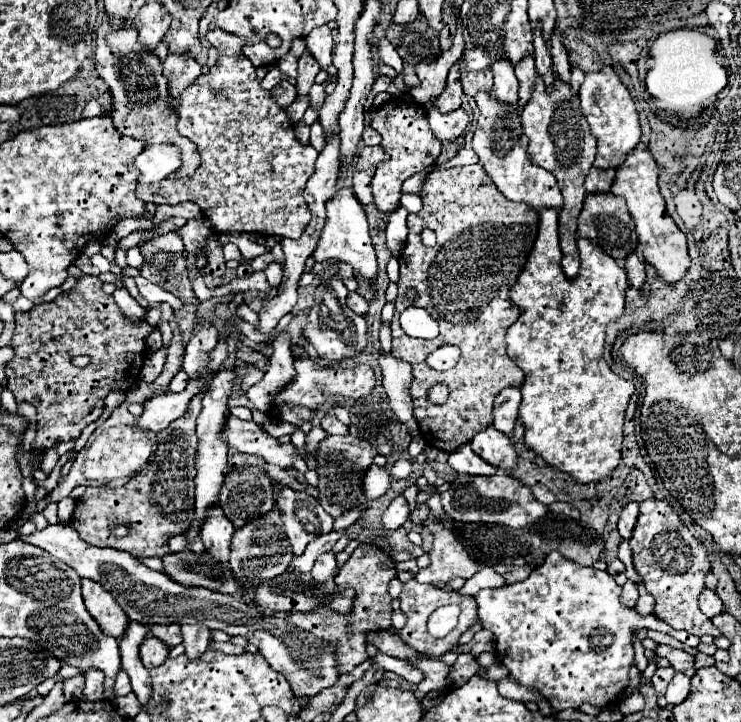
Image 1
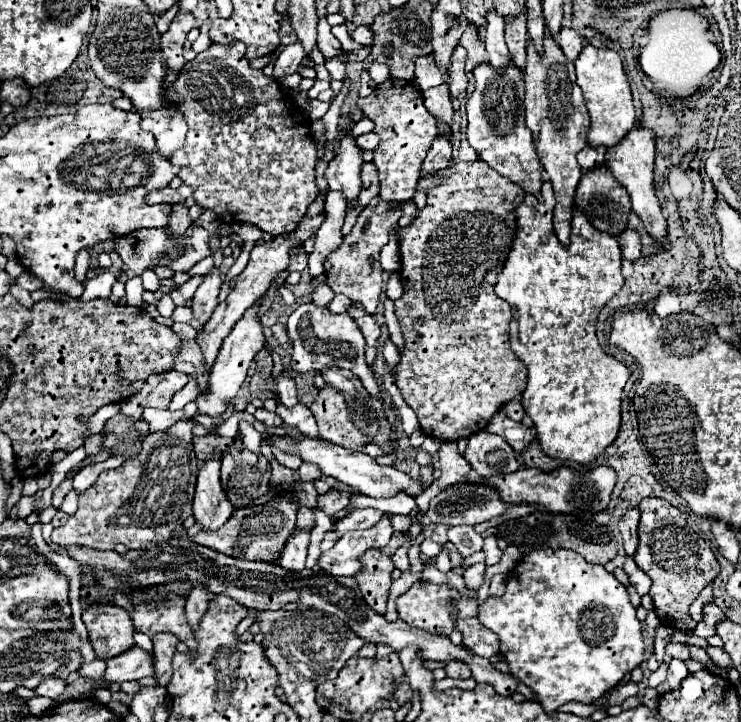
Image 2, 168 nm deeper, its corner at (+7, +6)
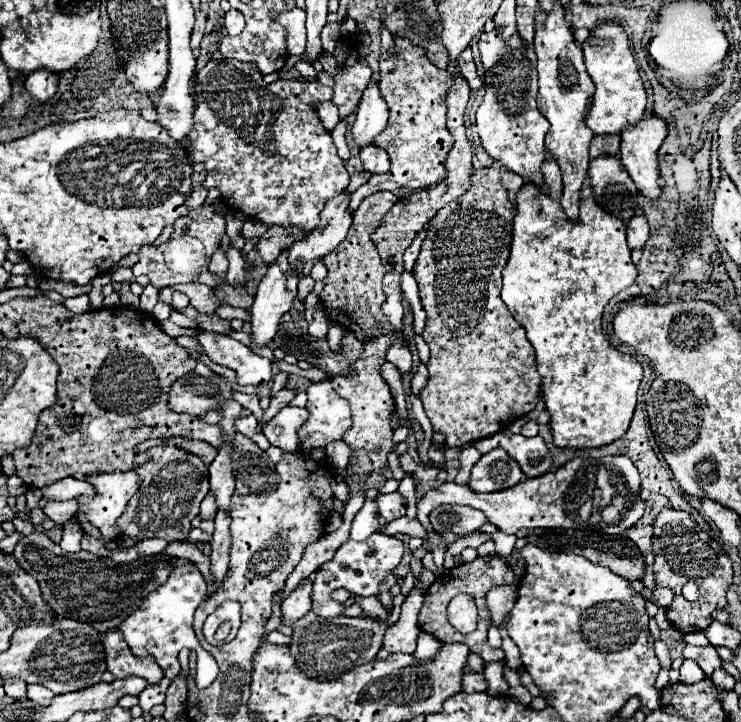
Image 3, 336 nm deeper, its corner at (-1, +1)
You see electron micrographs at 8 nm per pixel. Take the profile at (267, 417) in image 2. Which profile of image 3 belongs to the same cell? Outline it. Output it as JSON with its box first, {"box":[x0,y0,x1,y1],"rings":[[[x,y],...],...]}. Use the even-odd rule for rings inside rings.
{"box":[262,406,308,452],"rings":[[[286,406],[282,408],[270,422],[264,424],[262,434],[268,438],[268,442],[282,452],[296,452],[298,450],[298,430],[302,424],[308,420],[308,410],[306,408],[294,408]]]}

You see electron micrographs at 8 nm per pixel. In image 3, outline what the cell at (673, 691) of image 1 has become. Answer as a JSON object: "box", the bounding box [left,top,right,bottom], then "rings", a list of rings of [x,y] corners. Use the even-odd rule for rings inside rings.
{"box":[680,660,704,684],"rings":[[[684,660],[682,668],[680,668],[680,682],[694,684],[694,682],[700,682],[702,678],[704,678],[702,668],[694,660]]]}

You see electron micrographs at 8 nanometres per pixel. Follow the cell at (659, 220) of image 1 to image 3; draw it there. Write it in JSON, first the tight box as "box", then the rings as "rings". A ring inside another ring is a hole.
{"box":[618,114,668,198],"rings":[[[650,114],[650,116],[644,116],[640,120],[640,124],[636,124],[634,128],[624,128],[624,132],[620,134],[622,138],[622,144],[620,144],[620,154],[618,158],[622,160],[624,168],[628,170],[628,174],[632,176],[638,192],[646,198],[660,198],[662,194],[662,188],[660,188],[660,170],[658,170],[658,148],[662,146],[664,138],[668,134],[668,128],[664,124],[662,118]]]}

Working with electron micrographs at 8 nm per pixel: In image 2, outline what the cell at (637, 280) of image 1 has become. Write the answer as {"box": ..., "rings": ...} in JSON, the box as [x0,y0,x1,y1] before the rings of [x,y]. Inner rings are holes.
{"box":[618,229,640,261],"rings":[[[626,229],[618,235],[618,243],[622,247],[622,255],[630,261],[636,261],[640,257],[640,235],[634,229]]]}

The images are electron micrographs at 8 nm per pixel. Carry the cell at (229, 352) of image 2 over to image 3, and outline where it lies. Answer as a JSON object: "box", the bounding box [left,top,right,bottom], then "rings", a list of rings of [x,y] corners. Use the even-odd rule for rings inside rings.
{"box":[250,254,298,348],"rings":[[[280,254],[268,268],[266,276],[258,284],[254,306],[250,308],[250,340],[254,346],[264,348],[274,338],[278,330],[280,316],[292,308],[292,302],[296,298],[296,284],[298,276],[292,276],[288,272],[286,256]]]}

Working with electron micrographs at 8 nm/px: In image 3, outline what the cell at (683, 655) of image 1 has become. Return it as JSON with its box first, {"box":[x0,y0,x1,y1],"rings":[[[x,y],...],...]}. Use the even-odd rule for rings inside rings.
{"box":[682,644,722,676],"rings":[[[686,644],[682,656],[684,658],[692,658],[708,676],[710,676],[712,670],[720,668],[720,664],[722,664],[722,660],[720,660],[720,656],[718,656],[714,646],[704,646],[702,648],[702,646],[690,646],[690,644]]]}

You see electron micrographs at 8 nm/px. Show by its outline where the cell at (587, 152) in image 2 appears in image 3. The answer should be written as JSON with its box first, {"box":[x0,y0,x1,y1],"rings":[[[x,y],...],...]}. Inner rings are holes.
{"box":[590,136,620,158],"rings":[[[594,136],[590,144],[590,158],[616,156],[620,150],[620,136]]]}

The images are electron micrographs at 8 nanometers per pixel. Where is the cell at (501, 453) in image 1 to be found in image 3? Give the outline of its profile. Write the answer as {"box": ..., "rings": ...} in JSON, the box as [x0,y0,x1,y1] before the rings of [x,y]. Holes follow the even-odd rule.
{"box":[468,448,524,492],"rings":[[[494,448],[474,464],[468,484],[476,492],[496,492],[514,486],[524,478],[518,462],[506,450]]]}

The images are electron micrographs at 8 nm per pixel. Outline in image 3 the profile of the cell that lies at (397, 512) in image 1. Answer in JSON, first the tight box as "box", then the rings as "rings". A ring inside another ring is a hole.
{"box":[312,532,404,618],"rings":[[[374,532],[370,538],[366,538],[366,542],[352,542],[352,540],[344,542],[336,550],[334,558],[330,562],[326,562],[314,576],[314,590],[312,590],[314,606],[312,606],[312,610],[324,618],[340,616],[344,606],[330,598],[332,590],[336,590],[336,588],[346,588],[348,592],[354,592],[356,596],[378,594],[380,580],[384,580],[384,576],[400,564],[402,554],[404,554],[402,540],[398,540],[394,536],[386,536],[382,532]]]}

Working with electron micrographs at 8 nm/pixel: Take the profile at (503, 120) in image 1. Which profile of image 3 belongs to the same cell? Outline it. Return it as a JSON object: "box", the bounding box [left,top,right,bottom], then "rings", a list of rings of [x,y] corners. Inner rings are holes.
{"box":[476,30,548,190],"rings":[[[490,30],[480,36],[480,58],[484,66],[484,100],[476,110],[476,126],[484,150],[510,172],[522,176],[526,182],[544,190],[544,176],[540,166],[546,158],[544,138],[548,134],[548,120],[536,106],[536,54],[516,34],[508,44],[500,44],[500,32]]]}

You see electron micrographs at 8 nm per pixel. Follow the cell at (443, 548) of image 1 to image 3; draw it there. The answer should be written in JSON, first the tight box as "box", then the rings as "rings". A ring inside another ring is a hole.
{"box":[486,584,518,626],"rings":[[[514,584],[512,586],[494,586],[494,588],[488,590],[488,594],[486,594],[486,606],[488,606],[488,610],[490,610],[492,620],[496,622],[496,626],[500,626],[504,614],[512,610],[512,606],[516,602],[516,596],[518,596],[516,590],[518,588]]]}

